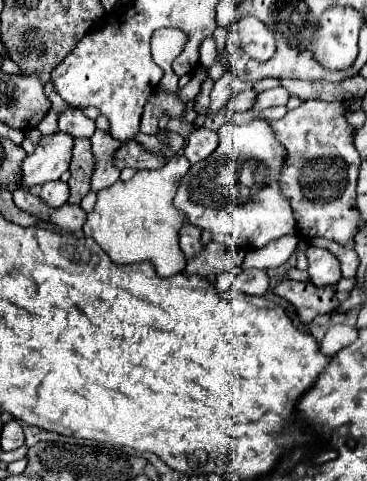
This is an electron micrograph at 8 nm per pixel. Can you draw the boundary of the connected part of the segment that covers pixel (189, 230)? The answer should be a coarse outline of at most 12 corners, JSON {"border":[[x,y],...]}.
{"border":[[183,225],[181,249],[187,259],[203,251],[201,229]]}

